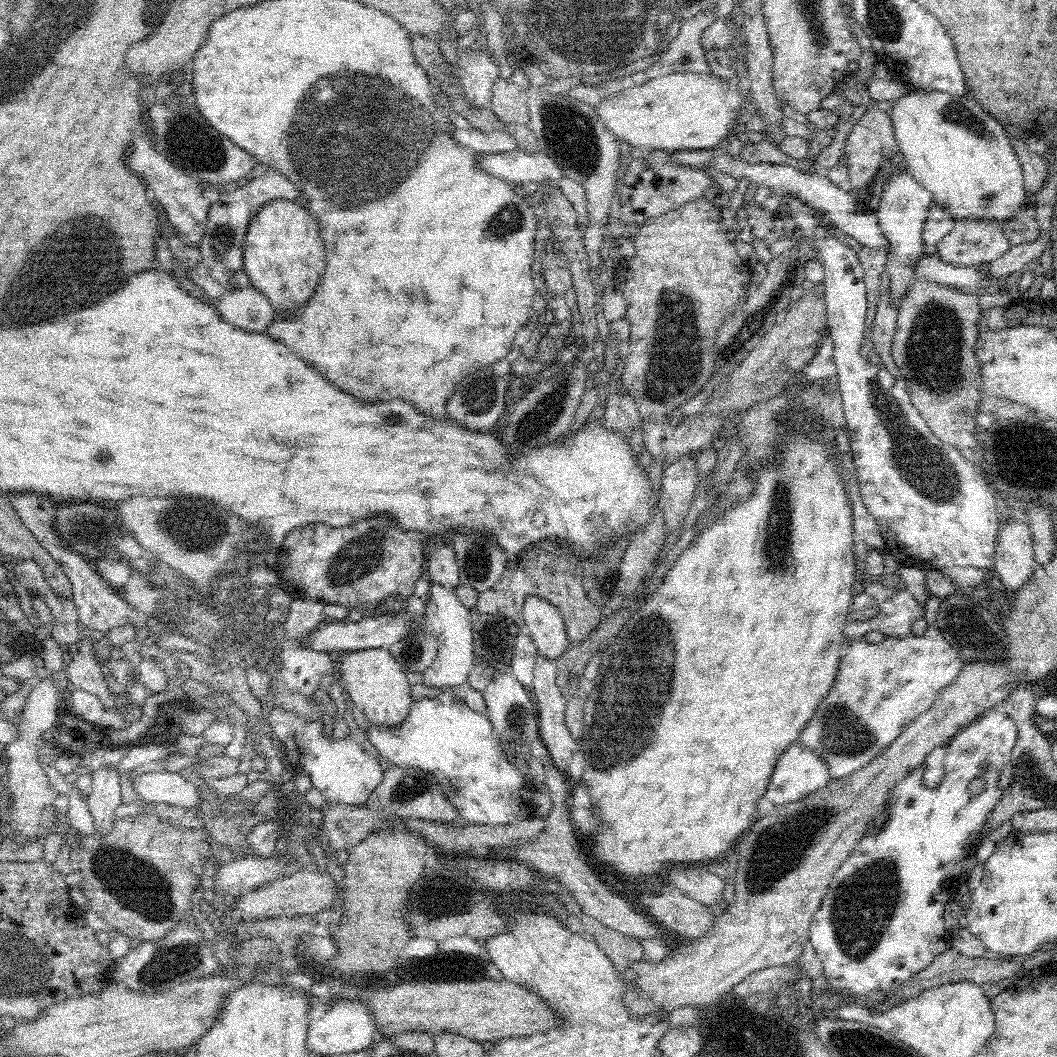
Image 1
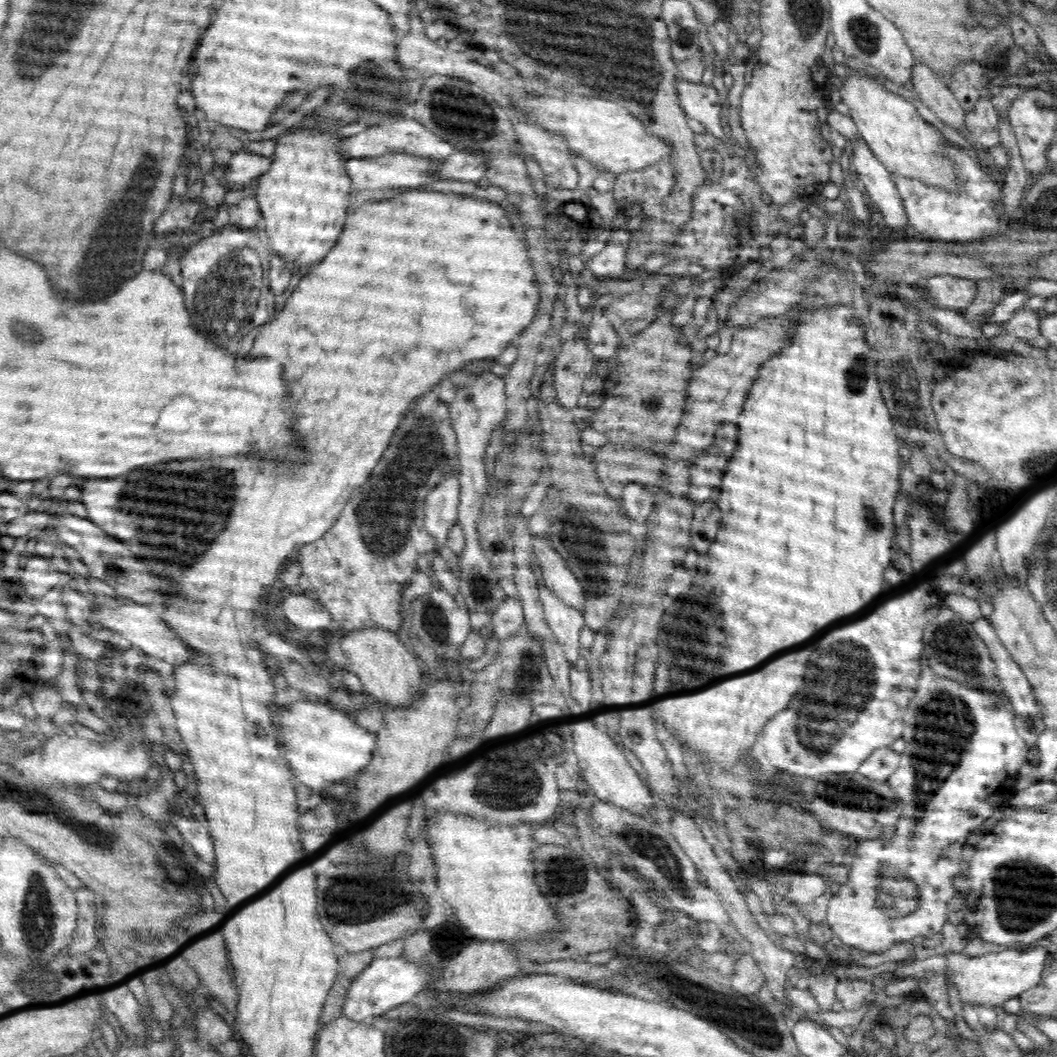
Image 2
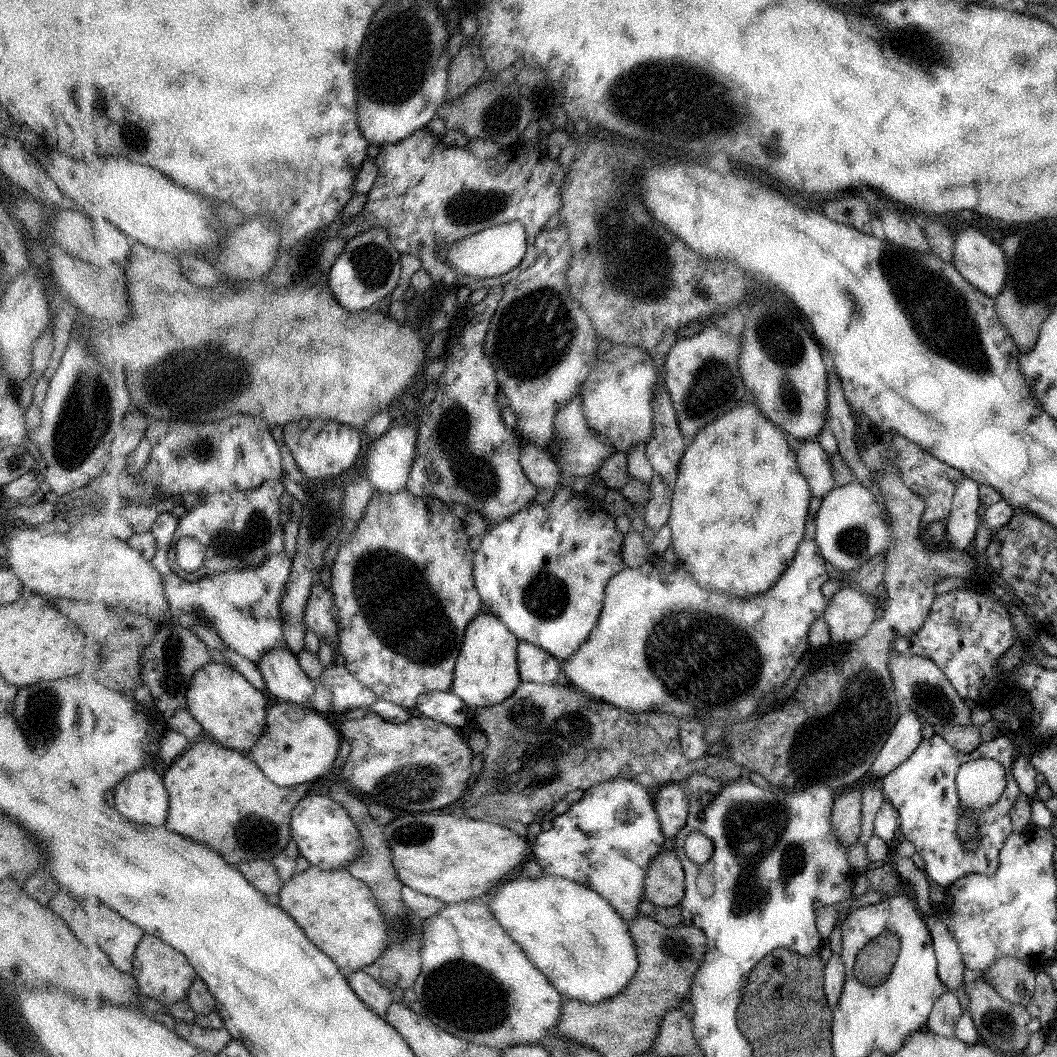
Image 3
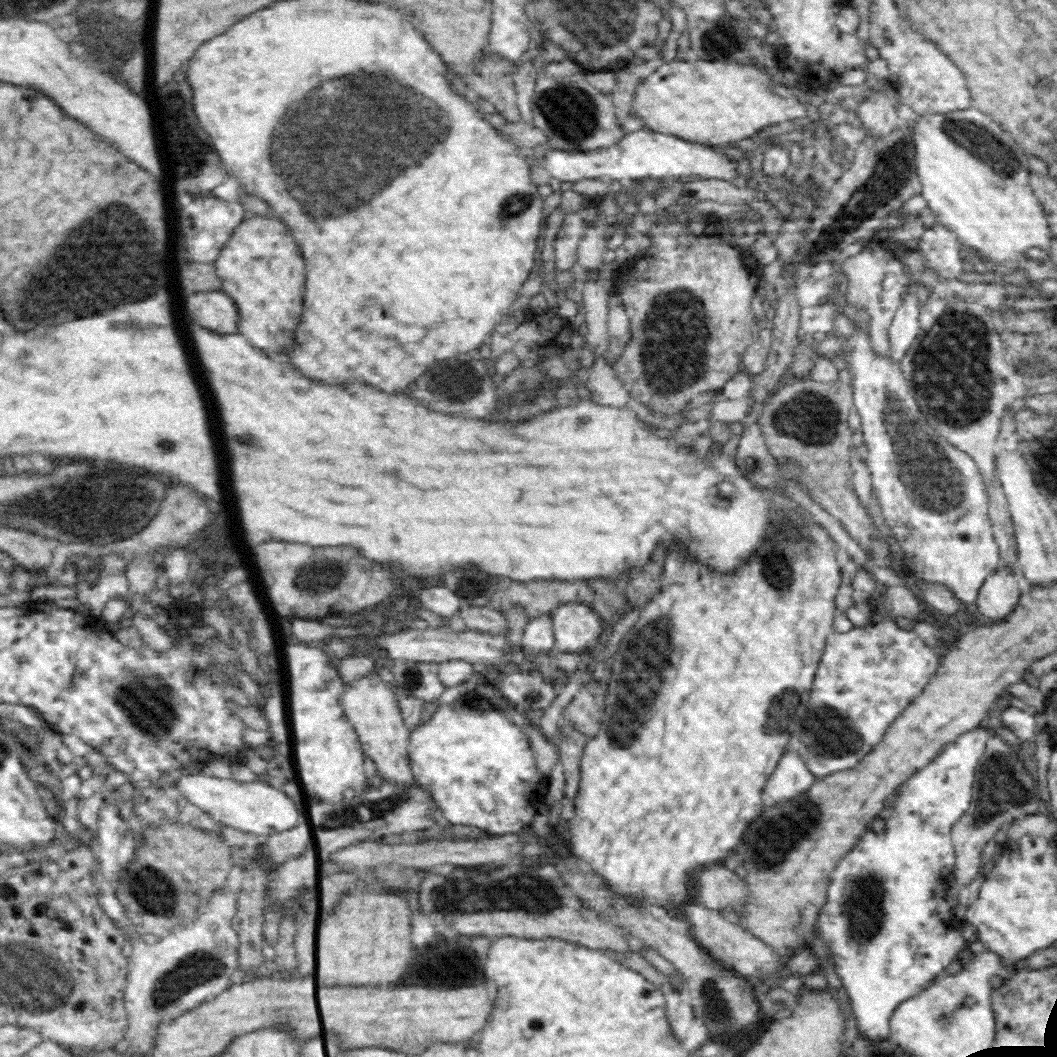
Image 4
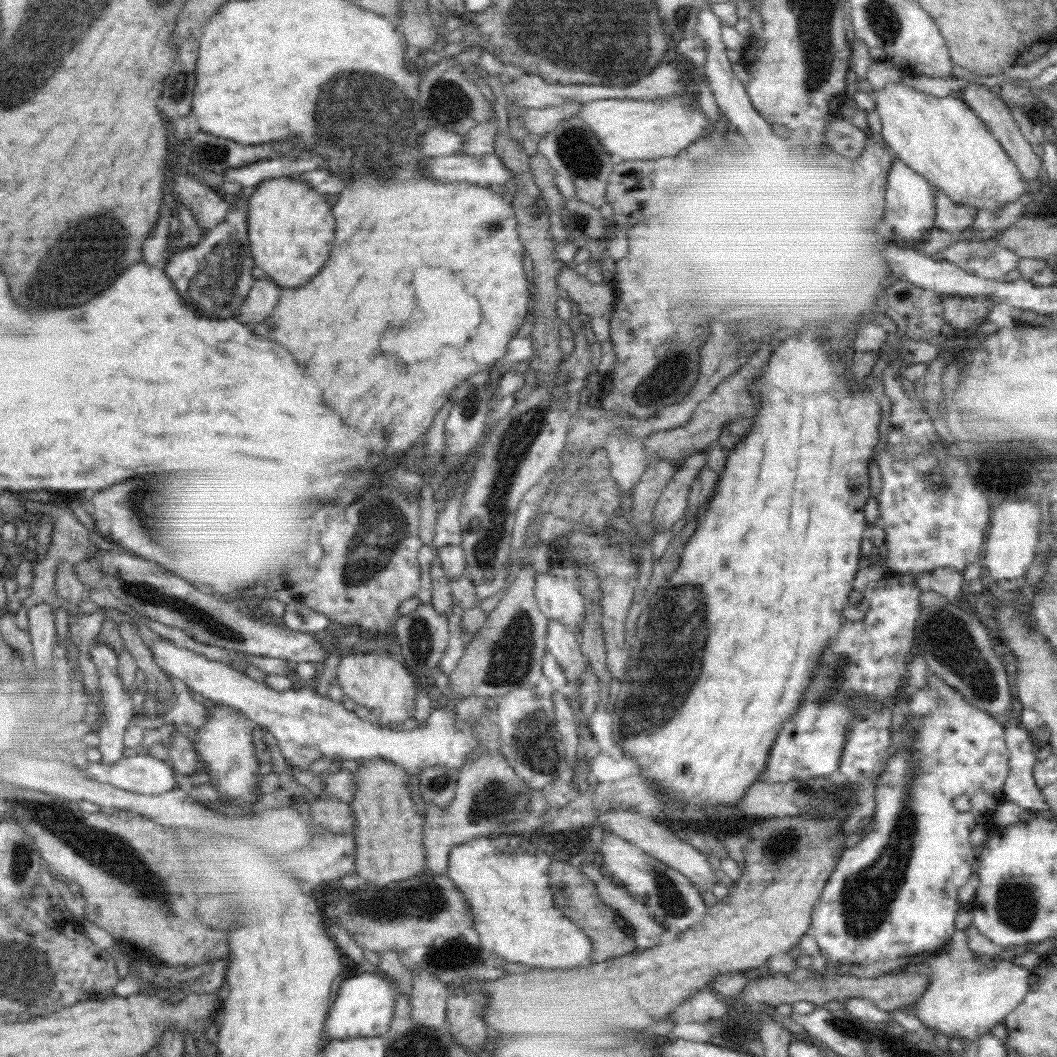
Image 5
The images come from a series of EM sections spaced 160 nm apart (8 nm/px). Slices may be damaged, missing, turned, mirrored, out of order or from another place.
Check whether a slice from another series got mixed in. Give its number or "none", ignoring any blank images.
3

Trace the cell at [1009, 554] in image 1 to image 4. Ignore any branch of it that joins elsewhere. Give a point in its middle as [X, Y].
[999, 596]

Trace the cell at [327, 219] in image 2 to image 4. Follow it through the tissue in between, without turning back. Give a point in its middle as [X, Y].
[261, 267]

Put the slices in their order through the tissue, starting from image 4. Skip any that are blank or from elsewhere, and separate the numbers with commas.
4, 1, 5, 2

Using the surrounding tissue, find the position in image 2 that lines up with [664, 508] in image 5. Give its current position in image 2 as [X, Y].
[675, 513]

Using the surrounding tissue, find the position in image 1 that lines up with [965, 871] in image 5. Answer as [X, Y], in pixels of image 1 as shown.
[963, 873]

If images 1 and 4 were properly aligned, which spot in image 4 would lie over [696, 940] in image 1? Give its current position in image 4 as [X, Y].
[690, 934]

